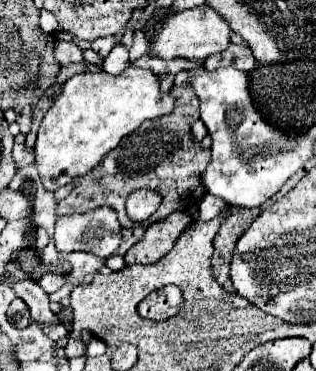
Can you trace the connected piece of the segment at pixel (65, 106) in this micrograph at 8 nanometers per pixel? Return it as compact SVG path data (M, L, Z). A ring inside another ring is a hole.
M134 65L124 69L120 75L98 71L80 73L68 79L60 97L44 115L34 145L34 161L44 187L48 191L56 191L70 183L70 179L90 173L102 157L112 151L122 137L136 131L142 121L168 115L172 109L174 99L170 93L162 93L160 77Z

